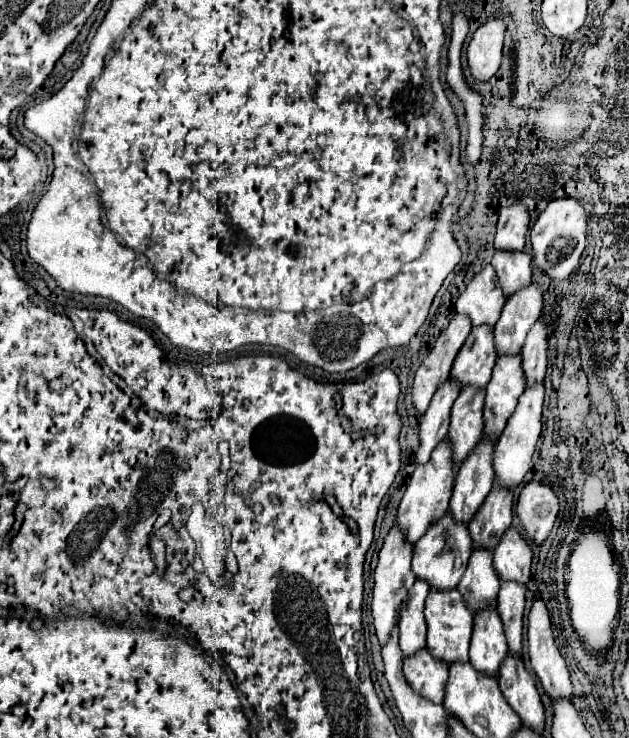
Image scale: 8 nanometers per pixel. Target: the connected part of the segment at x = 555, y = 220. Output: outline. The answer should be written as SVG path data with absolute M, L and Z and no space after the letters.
M558 198L552 200L546 210L538 216L530 230L530 240L534 248L534 264L540 272L550 276L552 280L564 280L576 270L578 260L584 250L586 238L586 212L574 198Z

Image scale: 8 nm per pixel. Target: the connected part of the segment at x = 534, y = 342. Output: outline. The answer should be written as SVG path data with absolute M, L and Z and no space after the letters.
M538 320L526 338L522 348L522 372L526 378L526 388L544 382L546 364L548 364L548 344L546 344L546 326Z

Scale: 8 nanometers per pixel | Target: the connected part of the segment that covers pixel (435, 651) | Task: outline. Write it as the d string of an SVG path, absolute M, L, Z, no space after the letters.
M458 590L454 592L430 592L426 598L426 624L428 624L428 650L430 654L446 662L448 666L454 662L468 662L468 646L474 628L474 616L470 616L466 604L462 604L462 596Z

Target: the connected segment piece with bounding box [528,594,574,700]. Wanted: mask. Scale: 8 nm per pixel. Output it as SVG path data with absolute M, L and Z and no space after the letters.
M536 594L536 600L532 604L532 610L528 614L528 654L530 654L532 670L540 678L542 688L550 696L550 700L572 700L574 698L574 688L572 688L570 672L566 668L566 660L562 658L560 650L554 644L550 616L548 616L548 610L546 610L544 602L538 598L538 594Z

